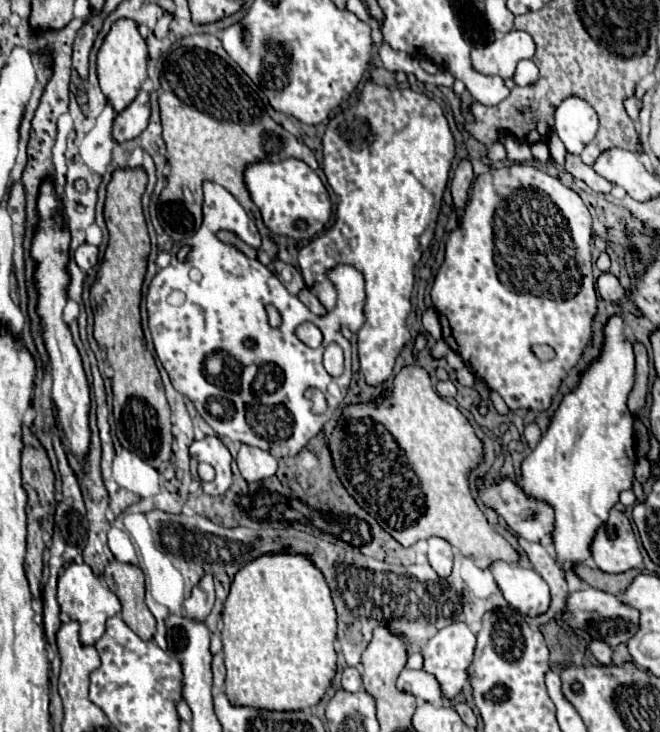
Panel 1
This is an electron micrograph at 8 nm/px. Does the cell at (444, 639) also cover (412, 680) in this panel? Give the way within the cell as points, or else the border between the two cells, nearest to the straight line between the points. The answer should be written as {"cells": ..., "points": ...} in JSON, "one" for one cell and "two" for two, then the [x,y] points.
{"cells":"two","points":[[423,668],[424,671],[436,676],[442,688],[444,698]]}

